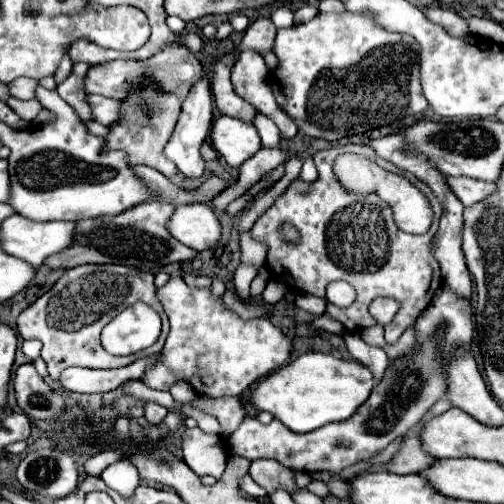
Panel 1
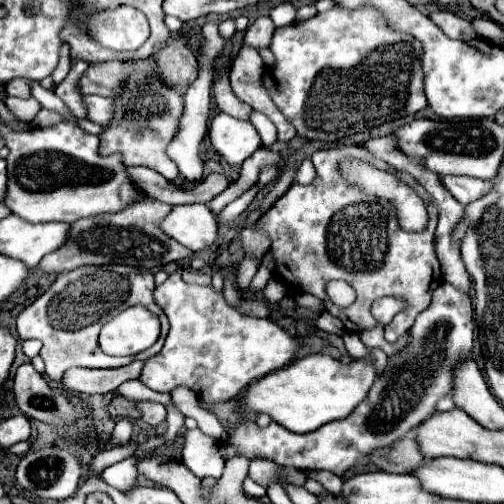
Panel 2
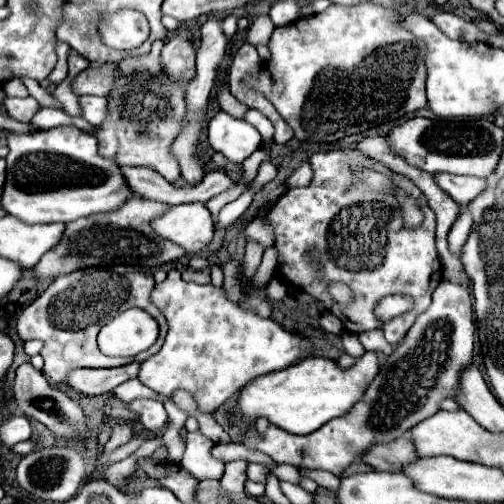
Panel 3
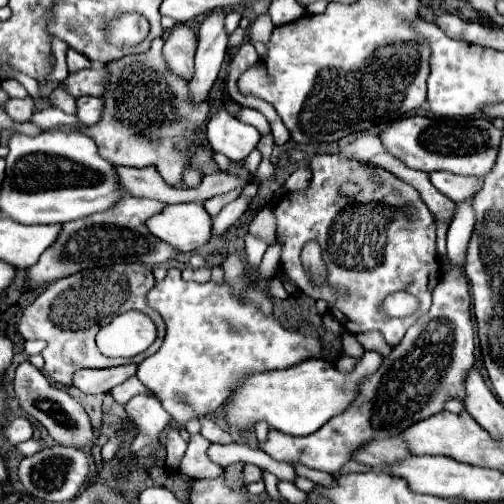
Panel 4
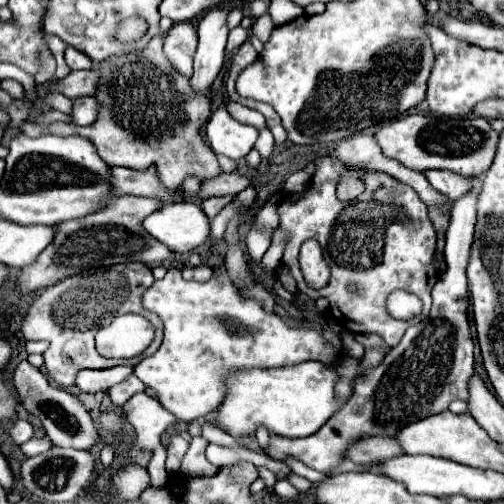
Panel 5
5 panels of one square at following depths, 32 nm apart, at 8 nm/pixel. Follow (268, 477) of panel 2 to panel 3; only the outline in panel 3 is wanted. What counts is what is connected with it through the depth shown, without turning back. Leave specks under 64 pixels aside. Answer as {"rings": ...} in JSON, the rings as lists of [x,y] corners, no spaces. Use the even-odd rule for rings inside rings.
{"rings":[[[249,463],[248,465],[248,478],[254,482],[262,482],[266,484],[266,478],[270,474],[270,468],[266,464]]]}

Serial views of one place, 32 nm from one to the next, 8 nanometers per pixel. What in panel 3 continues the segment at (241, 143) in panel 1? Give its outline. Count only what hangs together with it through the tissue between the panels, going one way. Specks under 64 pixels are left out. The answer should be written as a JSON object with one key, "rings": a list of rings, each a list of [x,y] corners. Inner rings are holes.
{"rings":[[[218,112],[210,120],[208,140],[210,146],[232,164],[242,164],[254,150],[262,146],[262,138],[252,124],[232,118],[226,112]]]}

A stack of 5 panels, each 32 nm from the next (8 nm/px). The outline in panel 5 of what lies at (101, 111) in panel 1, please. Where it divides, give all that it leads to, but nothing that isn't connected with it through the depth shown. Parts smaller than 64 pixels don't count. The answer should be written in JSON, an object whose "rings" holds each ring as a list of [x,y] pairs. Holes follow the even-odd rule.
{"rings":[[[86,96],[86,98],[76,98],[74,100],[74,112],[72,112],[72,118],[74,118],[74,124],[78,126],[88,126],[96,120],[98,116],[98,100],[94,96]]]}

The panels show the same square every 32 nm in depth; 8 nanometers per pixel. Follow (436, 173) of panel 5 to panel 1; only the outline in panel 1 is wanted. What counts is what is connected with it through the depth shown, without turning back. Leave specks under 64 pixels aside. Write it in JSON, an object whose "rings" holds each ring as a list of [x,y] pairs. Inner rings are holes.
{"rings":[[[448,176],[448,184],[464,206],[472,206],[472,204],[488,198],[496,190],[496,184],[492,184],[492,182],[464,178],[464,176],[460,176],[460,178]]]}

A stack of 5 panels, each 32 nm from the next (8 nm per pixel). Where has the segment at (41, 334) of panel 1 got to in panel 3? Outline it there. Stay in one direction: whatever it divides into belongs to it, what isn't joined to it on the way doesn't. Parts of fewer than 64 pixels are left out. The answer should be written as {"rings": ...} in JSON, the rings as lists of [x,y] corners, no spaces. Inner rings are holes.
{"rings":[[[110,266],[110,268],[84,268],[64,276],[58,276],[48,290],[38,296],[18,318],[18,334],[22,340],[42,340],[42,358],[44,358],[44,374],[54,382],[64,382],[72,368],[114,368],[132,362],[134,358],[110,358],[104,356],[96,344],[96,336],[100,326],[112,320],[116,314],[140,306],[142,310],[156,316],[160,324],[160,336],[152,348],[148,348],[138,362],[144,362],[152,354],[156,354],[168,332],[168,324],[164,314],[152,304],[150,292],[154,288],[154,278],[150,270],[140,266]]]}

